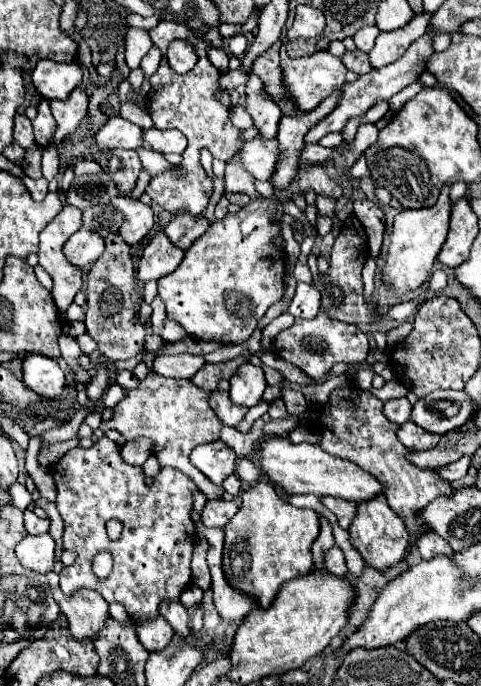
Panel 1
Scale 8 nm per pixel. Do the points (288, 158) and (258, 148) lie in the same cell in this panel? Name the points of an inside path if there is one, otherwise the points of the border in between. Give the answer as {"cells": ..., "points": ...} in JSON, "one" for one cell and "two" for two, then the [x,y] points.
{"cells":"two","points":[[269,181],[270,175],[273,175],[274,172],[274,165],[277,163],[278,160],[278,142],[276,139]]}

